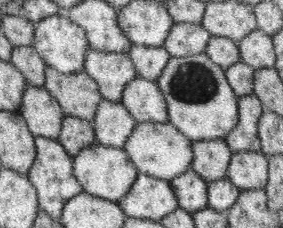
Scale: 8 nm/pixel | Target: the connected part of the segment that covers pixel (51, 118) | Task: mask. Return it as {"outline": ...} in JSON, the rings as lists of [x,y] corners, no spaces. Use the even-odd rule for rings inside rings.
{"outline":[[[27,84],[18,112],[27,121],[27,127],[33,136],[46,139],[57,139],[59,136],[65,114],[45,87]]]}

